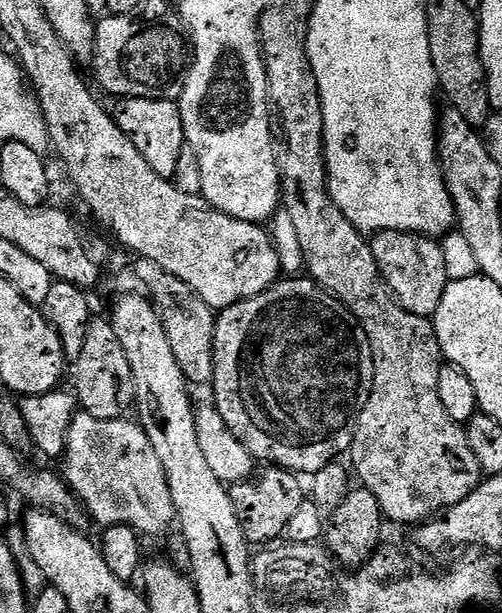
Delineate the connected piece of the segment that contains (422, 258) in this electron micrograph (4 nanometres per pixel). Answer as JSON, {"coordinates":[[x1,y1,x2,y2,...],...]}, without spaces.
{"coordinates":[[379,231,369,240,372,257,376,257,376,265,382,274,382,281,392,292,395,299,408,313,416,313,420,317,430,319,440,305,440,297,444,297,446,284,451,282,452,274,446,268,446,255,437,238,429,235,414,235,411,231]]}

